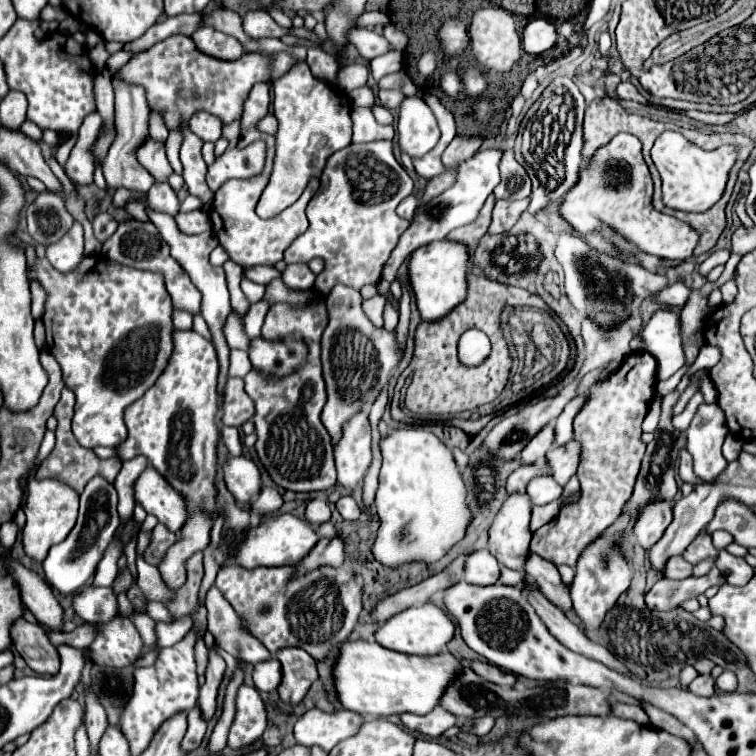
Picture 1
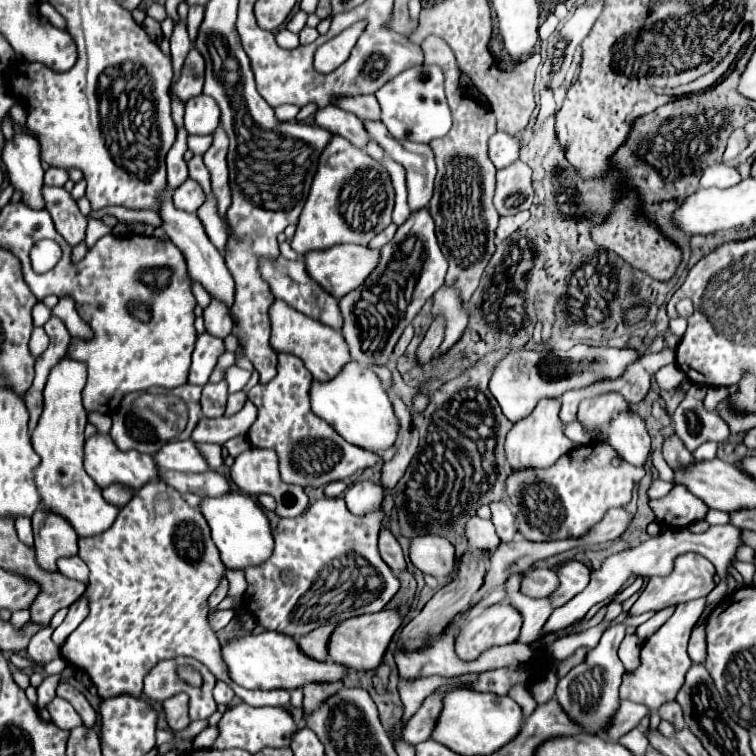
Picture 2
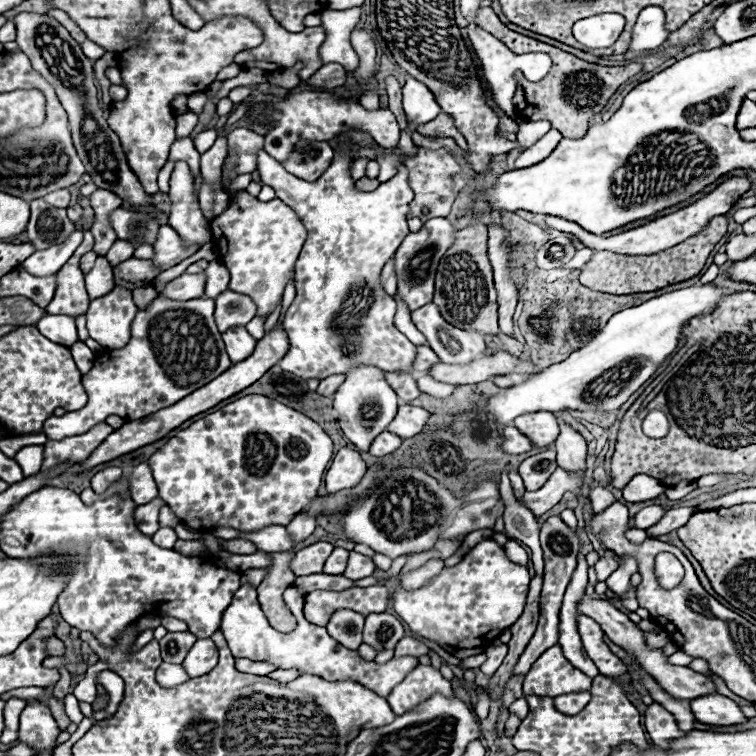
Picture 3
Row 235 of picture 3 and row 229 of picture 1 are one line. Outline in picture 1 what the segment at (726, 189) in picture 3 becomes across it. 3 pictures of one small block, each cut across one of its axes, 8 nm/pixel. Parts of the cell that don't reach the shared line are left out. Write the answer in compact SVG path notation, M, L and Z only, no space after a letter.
M616 134L606 146L594 152L590 162L580 166L578 182L568 190L560 204L560 216L580 234L590 234L600 228L600 222L610 224L626 240L634 242L642 252L688 260L700 242L700 234L686 222L666 216L652 206L652 176L642 158L642 144L632 134Z

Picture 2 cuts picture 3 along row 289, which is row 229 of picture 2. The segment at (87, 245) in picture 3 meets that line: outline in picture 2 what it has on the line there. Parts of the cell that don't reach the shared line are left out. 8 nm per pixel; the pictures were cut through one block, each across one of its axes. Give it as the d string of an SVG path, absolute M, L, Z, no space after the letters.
M44 186L44 196L46 196L46 208L54 220L54 226L64 236L64 240L70 242L70 246L76 246L78 242L82 242L84 230L86 230L86 216L80 212L70 192L66 192L64 188Z

